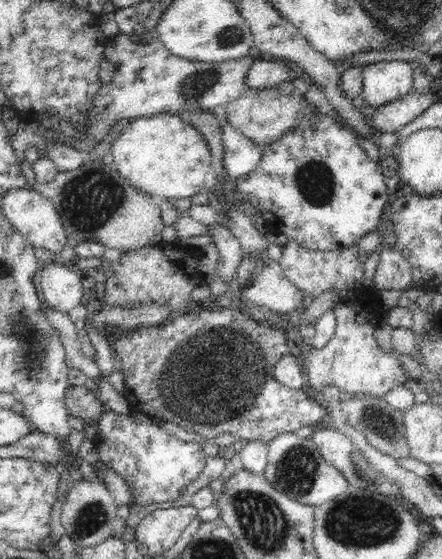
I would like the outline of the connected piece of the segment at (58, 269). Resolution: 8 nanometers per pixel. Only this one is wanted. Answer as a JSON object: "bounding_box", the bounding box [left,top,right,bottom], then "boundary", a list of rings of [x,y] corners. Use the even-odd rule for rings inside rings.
{"bounding_box":[36,261,87,313],"boundary":[[[58,261],[46,264],[36,275],[36,291],[52,311],[68,313],[85,303],[87,280],[81,271]]]}

